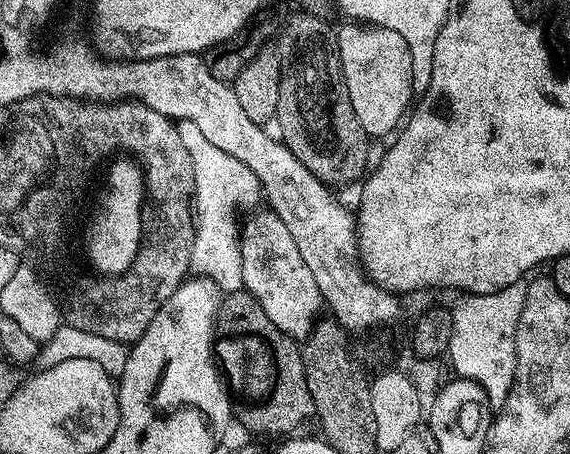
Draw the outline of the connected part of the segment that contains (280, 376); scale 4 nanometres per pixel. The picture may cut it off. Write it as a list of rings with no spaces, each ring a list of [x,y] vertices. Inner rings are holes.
[[[247,294],[243,306],[231,308],[230,299],[222,299],[220,314],[217,316],[218,329],[228,336],[255,336],[268,348],[273,367],[273,379],[267,398],[255,404],[249,404],[236,409],[237,422],[249,432],[261,436],[277,436],[285,438],[294,435],[309,420],[316,417],[311,392],[307,387],[305,371],[303,370],[300,343],[293,336],[283,334],[275,322],[268,318],[255,296]]]

